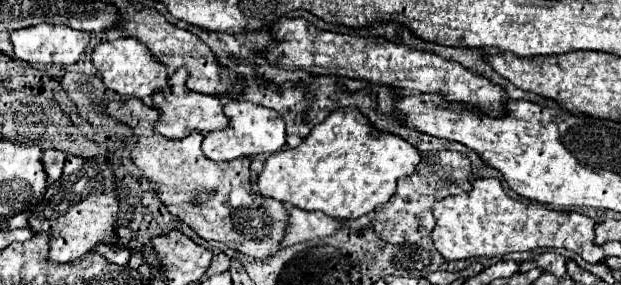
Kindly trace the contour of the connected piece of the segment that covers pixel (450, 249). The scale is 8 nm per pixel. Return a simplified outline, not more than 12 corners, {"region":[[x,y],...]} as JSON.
{"region":[[497,178],[433,206],[445,260],[565,248],[605,260],[595,222],[513,200]]}

